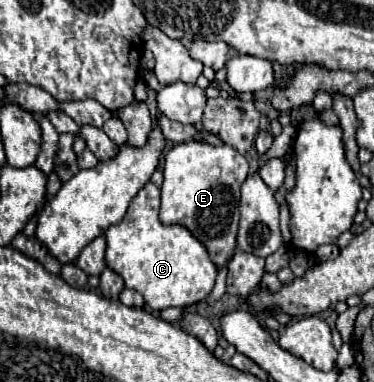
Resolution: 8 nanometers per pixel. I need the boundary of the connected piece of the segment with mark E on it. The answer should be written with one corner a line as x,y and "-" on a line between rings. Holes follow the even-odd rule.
202,141
178,143
164,155
164,183
160,187
160,223
184,225
208,251
212,263
222,269
236,253
238,235
238,203
240,187
248,175
248,161
230,145
208,145
-
210,169
220,169
218,177
210,175

